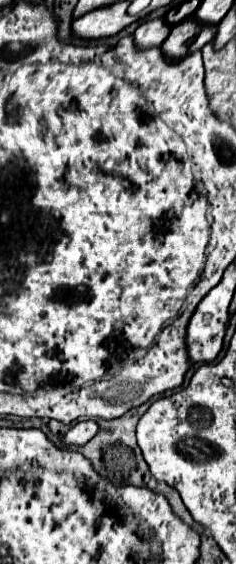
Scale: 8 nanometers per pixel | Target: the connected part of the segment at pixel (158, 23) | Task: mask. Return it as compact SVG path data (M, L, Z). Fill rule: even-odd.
M151 19L141 23L135 29L135 43L141 49L149 49L155 45L161 45L171 31L171 25L165 19Z

